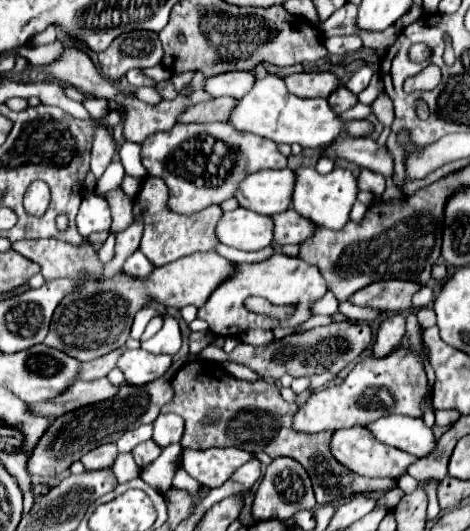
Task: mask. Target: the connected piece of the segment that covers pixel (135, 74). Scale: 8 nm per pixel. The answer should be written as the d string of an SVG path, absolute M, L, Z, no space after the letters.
M140 68L130 70L130 72L126 74L126 78L128 78L128 82L130 82L132 86L136 86L136 88L140 88L140 86L156 86L156 80L148 78L148 76L144 74L144 70L140 70Z

